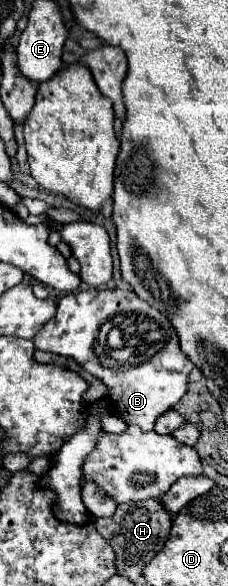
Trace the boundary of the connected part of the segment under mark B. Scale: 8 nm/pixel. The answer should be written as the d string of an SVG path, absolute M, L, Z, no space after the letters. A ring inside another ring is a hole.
M85 288L65 294L57 304L55 316L35 334L35 348L69 356L81 364L85 372L93 374L107 386L113 412L127 424L137 424L143 430L151 430L155 420L181 400L181 396L187 392L189 372L193 368L193 362L189 362L189 358L179 348L179 338L171 322L159 310L153 310L145 300L137 298L131 290L121 288ZM117 314L125 314L125 320L119 328L123 330L125 344L139 350L141 364L111 370L99 364L93 346L99 328ZM147 346L159 346L159 350L151 356L145 356Z

